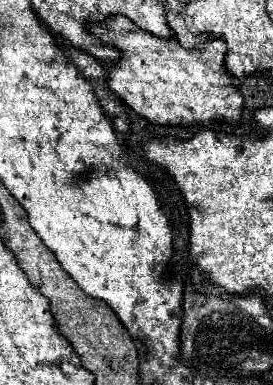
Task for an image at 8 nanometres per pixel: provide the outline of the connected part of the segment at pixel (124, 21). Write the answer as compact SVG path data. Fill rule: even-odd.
M112 16L102 24L90 24L102 42L114 44L122 50L122 58L116 66L110 66L110 90L120 96L136 114L152 124L160 126L184 126L190 128L200 122L228 122L240 124L244 98L224 68L226 42L210 40L204 50L186 50L174 38L162 40L150 32L140 30L126 16Z

